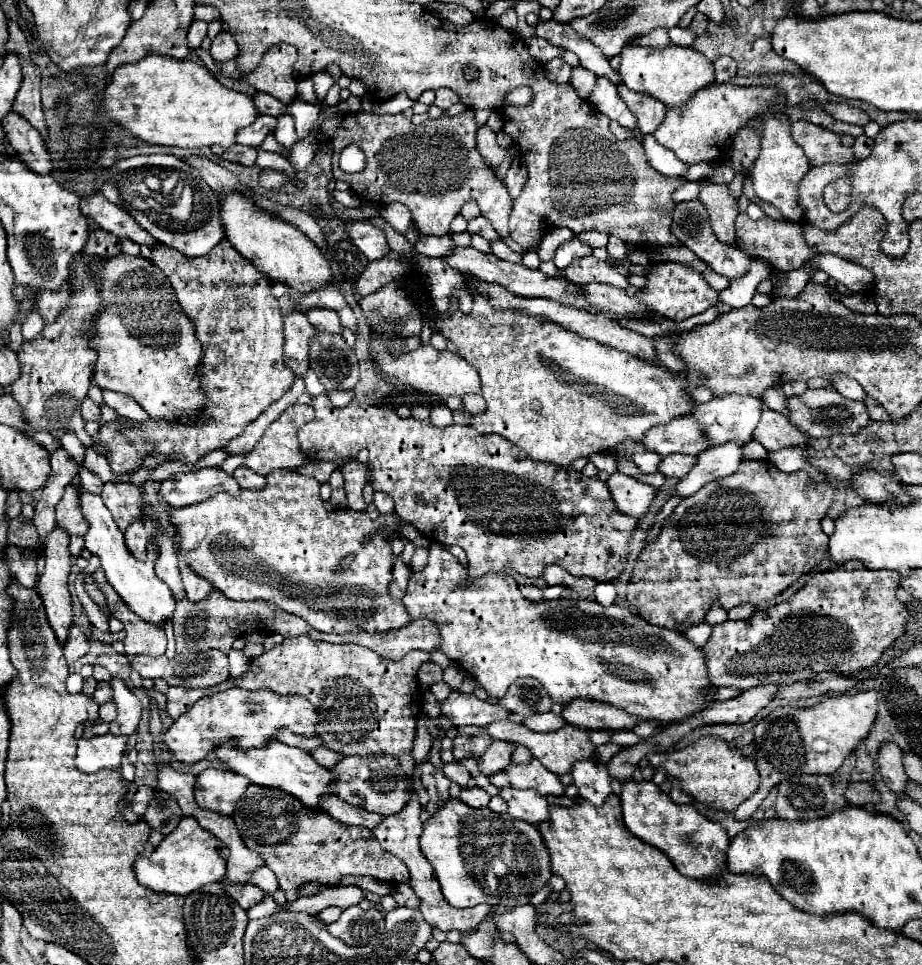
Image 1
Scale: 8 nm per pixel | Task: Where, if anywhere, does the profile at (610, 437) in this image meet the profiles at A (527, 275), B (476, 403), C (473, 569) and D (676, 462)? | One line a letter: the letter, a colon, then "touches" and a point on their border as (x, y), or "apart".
A: touches (475, 276)
B: touches (485, 405)
C: touches (516, 446)
D: apart

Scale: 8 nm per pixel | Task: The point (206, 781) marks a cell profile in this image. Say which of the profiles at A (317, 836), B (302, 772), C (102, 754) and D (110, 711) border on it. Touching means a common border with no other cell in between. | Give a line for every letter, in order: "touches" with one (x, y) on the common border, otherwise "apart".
A: touches (239, 798)
B: touches (240, 774)
C: apart
D: apart

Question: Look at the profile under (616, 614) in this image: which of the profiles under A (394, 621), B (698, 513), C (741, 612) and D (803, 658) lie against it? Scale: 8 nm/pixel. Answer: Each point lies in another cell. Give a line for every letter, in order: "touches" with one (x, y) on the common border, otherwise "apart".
A: touches (405, 610)
B: touches (650, 623)
C: apart
D: touches (706, 668)

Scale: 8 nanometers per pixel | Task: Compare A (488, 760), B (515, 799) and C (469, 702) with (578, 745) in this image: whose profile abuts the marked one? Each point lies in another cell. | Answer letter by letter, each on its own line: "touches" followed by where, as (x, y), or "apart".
A: touches (505, 741)
B: apart
C: touches (497, 720)

